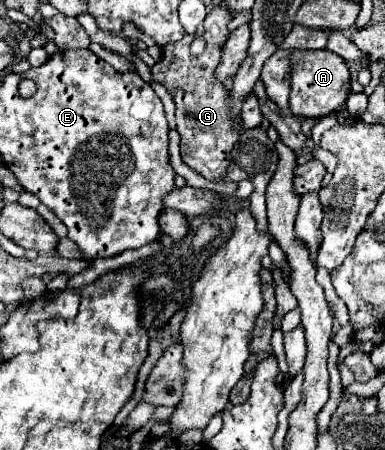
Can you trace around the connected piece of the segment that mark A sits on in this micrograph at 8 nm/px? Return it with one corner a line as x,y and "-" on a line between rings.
294,50
292,60
292,92
290,112
298,118
322,118
344,106
350,94
350,72
346,62
328,50

